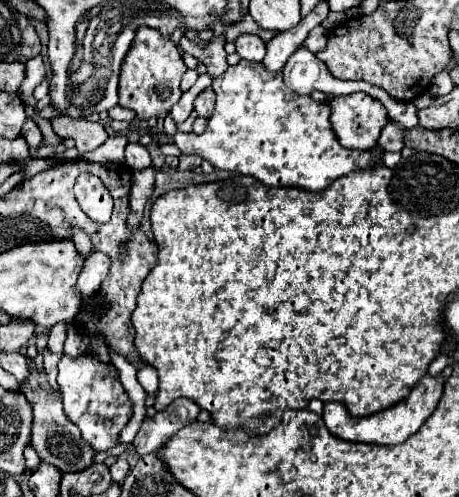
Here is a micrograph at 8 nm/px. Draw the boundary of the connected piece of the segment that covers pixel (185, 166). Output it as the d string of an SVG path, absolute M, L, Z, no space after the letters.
M182 154L182 156L180 156L178 170L192 170L192 168L200 166L200 162L202 162L200 156L194 156L194 154Z

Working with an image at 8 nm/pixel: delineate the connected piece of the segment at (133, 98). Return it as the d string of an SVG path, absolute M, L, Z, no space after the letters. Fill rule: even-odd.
M140 26L136 30L134 42L124 58L118 82L118 98L122 108L130 108L138 118L164 118L170 108L180 100L180 80L186 72L186 64L170 38L164 38L160 30L150 26Z

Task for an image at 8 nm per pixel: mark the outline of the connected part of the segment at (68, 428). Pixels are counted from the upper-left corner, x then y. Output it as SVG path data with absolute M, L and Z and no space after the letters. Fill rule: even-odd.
M30 360L30 378L20 384L20 392L28 398L28 402L34 408L32 446L38 452L40 460L56 466L60 472L76 472L76 470L84 470L86 466L90 466L92 458L96 454L94 448L88 442L82 442L78 426L74 426L66 418L58 392L48 384L48 378L46 378L44 370L38 370L34 360Z

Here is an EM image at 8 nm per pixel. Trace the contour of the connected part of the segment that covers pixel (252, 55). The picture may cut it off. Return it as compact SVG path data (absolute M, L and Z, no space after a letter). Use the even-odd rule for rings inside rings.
M244 34L236 40L236 52L240 54L240 58L244 60L252 60L252 62L262 62L262 58L266 56L266 44L262 42L260 36L254 34Z

